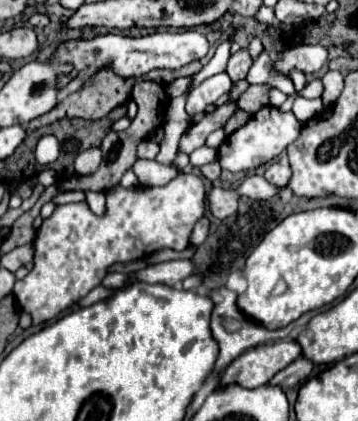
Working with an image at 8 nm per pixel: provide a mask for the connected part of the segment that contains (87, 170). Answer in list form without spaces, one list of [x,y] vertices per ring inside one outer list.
[[[87,149],[77,155],[75,159],[75,171],[79,175],[91,175],[101,165],[101,149]]]

